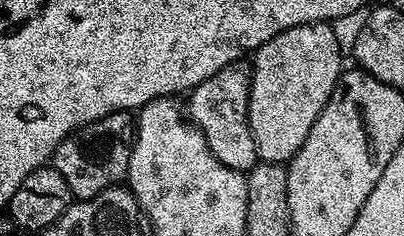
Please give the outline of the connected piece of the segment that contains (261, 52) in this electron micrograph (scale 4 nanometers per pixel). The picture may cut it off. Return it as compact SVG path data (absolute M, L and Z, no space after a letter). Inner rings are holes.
M326 22L292 26L276 34L276 38L264 42L264 46L253 53L248 122L261 163L285 165L298 153L300 146L304 146L304 138L308 138L308 130L312 130L316 118L320 118L320 110L324 110L332 90L337 86L338 77L344 71L344 63L342 64L342 48L338 45L338 36L330 28L333 27Z

